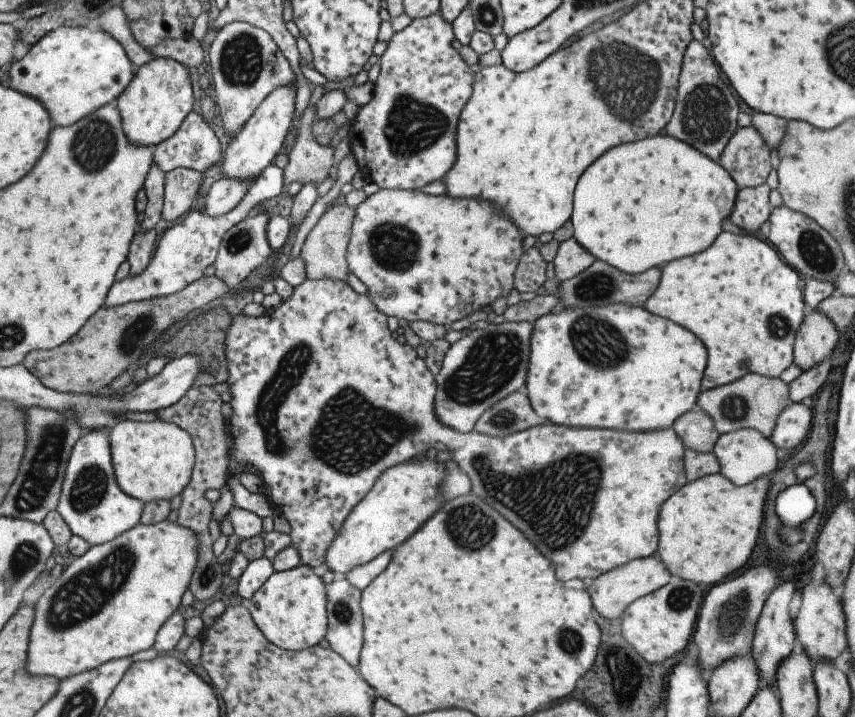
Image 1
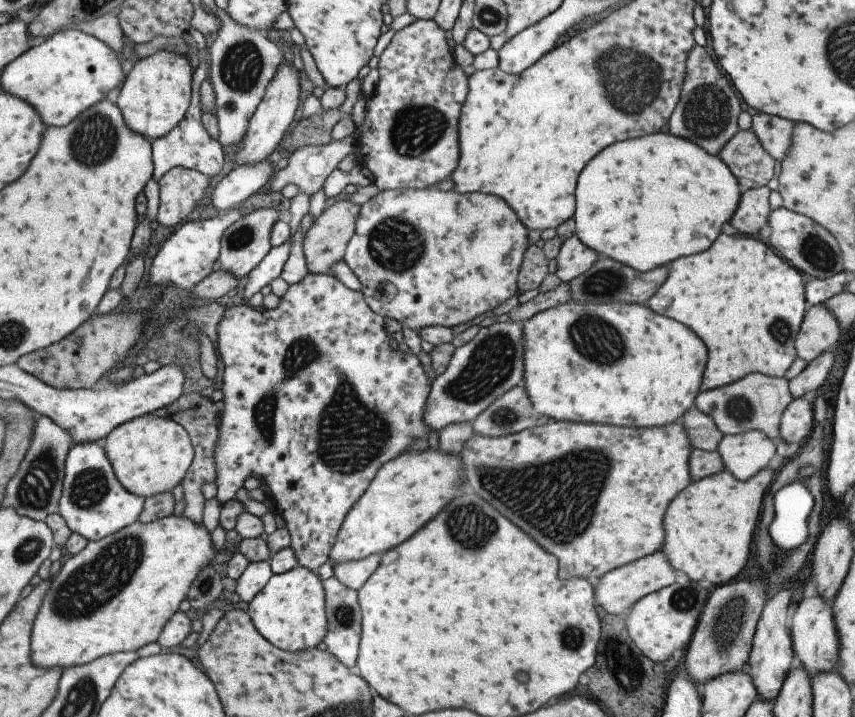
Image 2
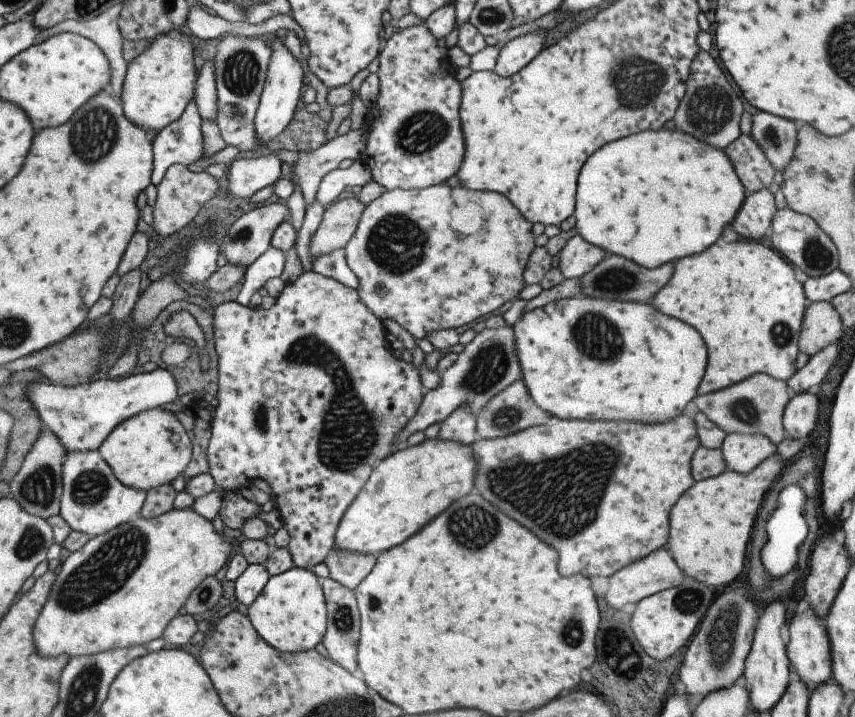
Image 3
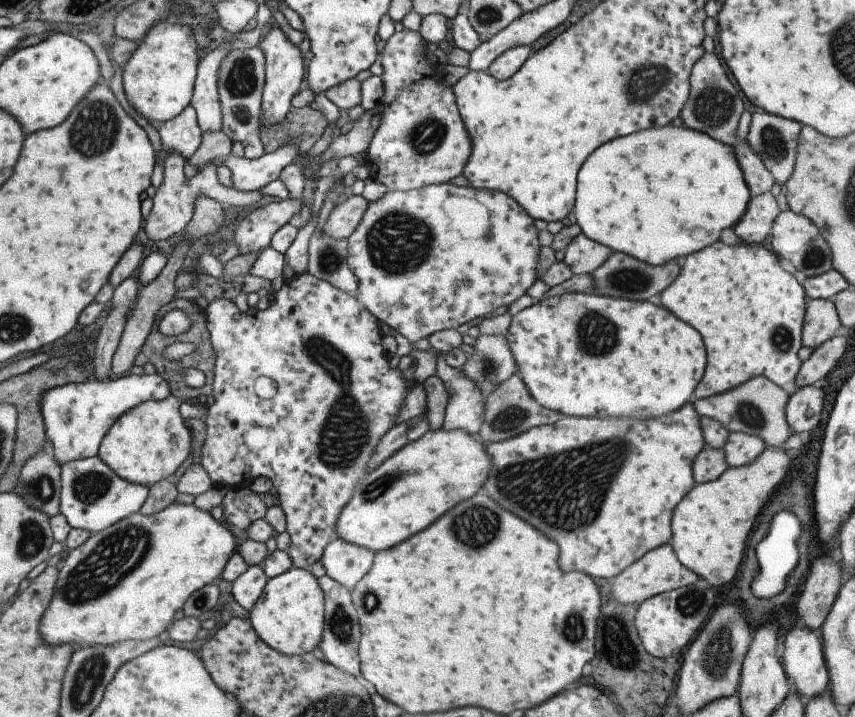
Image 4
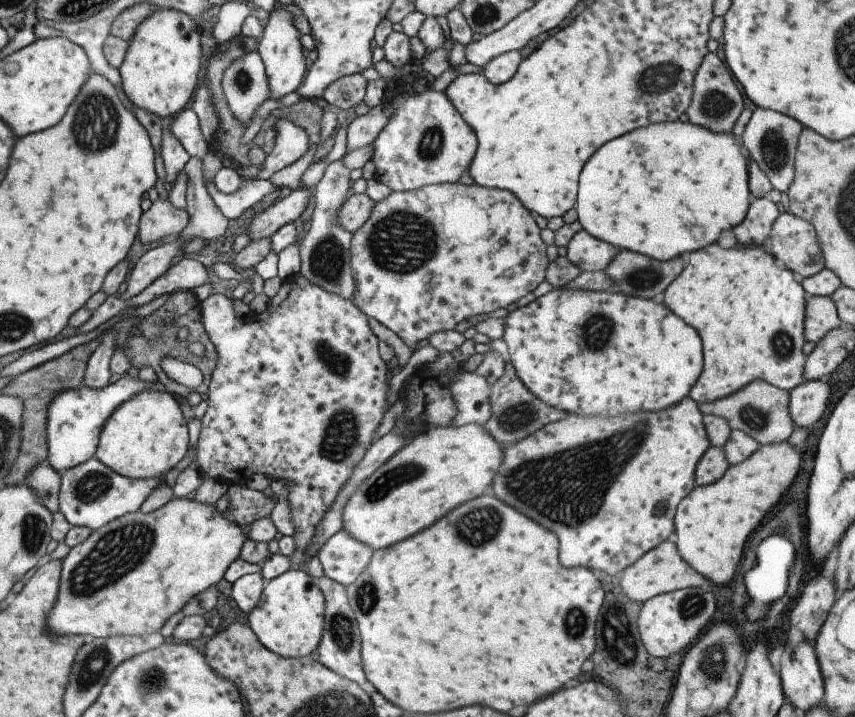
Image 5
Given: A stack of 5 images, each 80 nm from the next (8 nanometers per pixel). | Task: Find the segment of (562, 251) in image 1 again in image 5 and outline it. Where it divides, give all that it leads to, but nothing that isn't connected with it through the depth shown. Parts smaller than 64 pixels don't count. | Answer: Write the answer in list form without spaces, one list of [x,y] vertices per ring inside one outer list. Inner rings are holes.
[[[583,230],[577,231],[566,244],[566,257],[580,272],[603,271],[619,249],[596,239]]]

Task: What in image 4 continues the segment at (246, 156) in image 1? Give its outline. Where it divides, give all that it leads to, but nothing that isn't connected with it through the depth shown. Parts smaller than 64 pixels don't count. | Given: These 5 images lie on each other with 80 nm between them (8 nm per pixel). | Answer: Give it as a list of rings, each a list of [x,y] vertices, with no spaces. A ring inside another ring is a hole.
[[[278,26],[271,27],[258,42],[259,50],[264,56],[264,87],[262,88],[262,98],[260,110],[263,112],[261,125],[274,125],[284,119],[289,110],[289,100],[301,89],[303,80],[303,62],[301,61],[301,51],[297,45],[293,45]]]

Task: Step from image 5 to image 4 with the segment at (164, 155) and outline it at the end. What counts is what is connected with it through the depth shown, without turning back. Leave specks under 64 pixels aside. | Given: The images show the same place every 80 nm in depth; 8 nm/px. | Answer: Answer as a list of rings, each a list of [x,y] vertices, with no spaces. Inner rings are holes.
[[[173,151],[172,153],[167,153],[164,158],[162,181],[159,184],[159,188],[155,190],[151,209],[141,229],[142,236],[148,239],[154,241],[166,240],[173,236],[173,234],[180,233],[189,224],[189,220],[193,216],[195,198],[203,196],[203,198],[215,200],[215,202],[220,203],[222,206],[226,204],[245,206],[252,202],[257,202],[257,200],[263,197],[263,194],[258,191],[237,192],[237,190],[231,187],[225,188],[225,186],[219,184],[215,174],[217,168],[215,164],[207,164],[202,170],[187,179],[183,174],[183,163],[185,162],[183,156]]]

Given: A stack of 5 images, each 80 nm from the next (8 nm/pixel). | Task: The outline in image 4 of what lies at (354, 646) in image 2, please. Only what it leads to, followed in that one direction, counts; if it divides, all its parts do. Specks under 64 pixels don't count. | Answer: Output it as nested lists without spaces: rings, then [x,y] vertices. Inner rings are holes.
[[[327,575],[317,578],[317,584],[322,590],[324,598],[324,627],[318,649],[323,654],[324,661],[335,668],[360,679],[358,663],[358,642],[360,630],[355,607],[353,606],[349,590]]]

